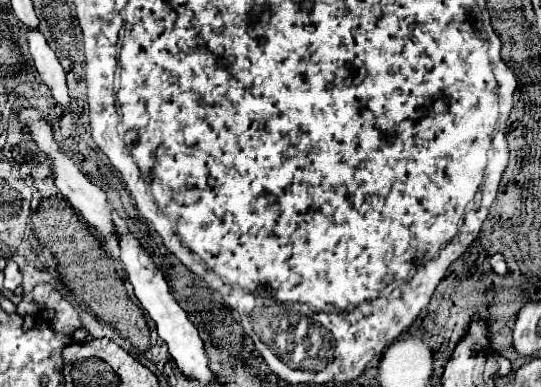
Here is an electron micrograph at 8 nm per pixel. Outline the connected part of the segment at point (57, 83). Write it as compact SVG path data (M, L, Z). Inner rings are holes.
M28 29L26 39L28 39L30 55L36 63L36 69L40 73L42 81L50 87L56 103L60 103L62 107L68 107L70 97L68 97L68 87L66 87L66 75L64 75L64 69L62 69L58 57L48 47L44 35L38 29Z

